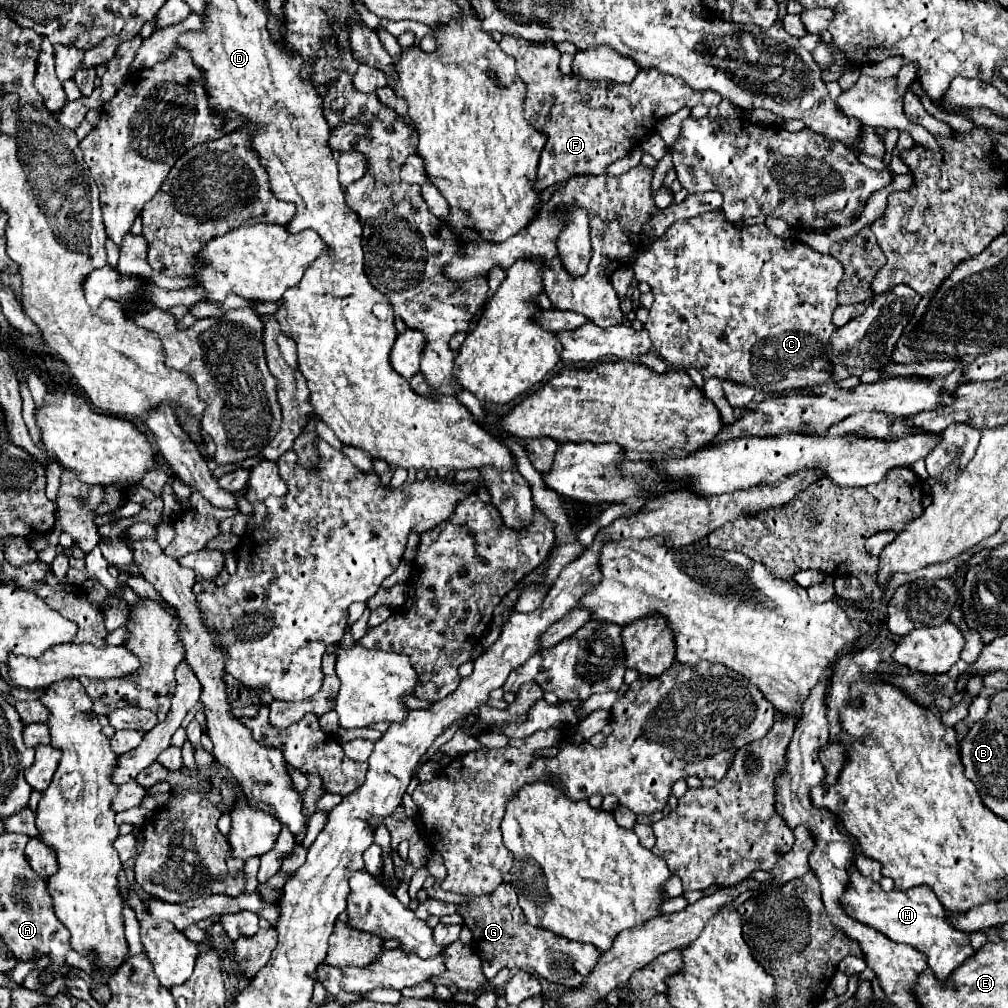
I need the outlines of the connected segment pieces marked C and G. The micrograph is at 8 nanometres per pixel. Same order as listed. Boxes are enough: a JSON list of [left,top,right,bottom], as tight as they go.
[[633,209,843,395],[457,883,599,987]]

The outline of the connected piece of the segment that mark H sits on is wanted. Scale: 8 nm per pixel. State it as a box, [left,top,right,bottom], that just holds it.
[839,867,975,981]

